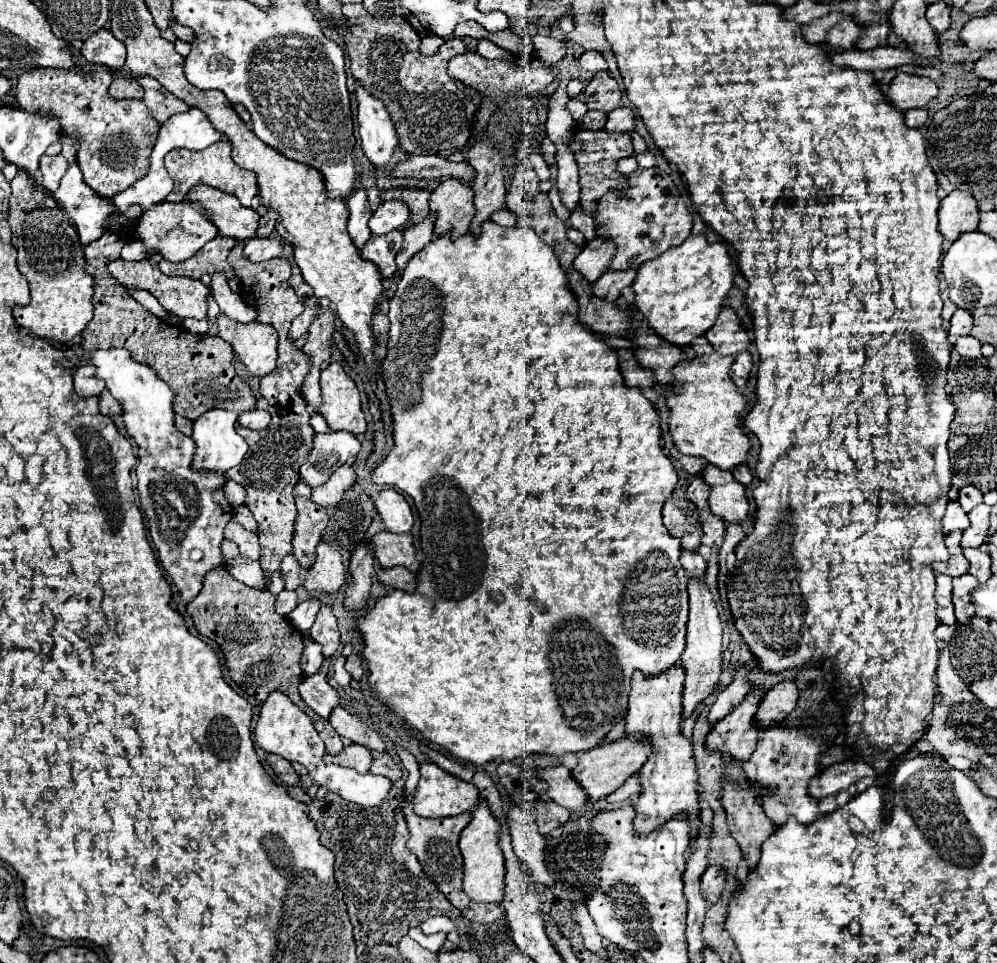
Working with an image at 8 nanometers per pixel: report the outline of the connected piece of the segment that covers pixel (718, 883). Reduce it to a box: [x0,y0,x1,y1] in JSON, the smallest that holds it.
[702,867,724,903]

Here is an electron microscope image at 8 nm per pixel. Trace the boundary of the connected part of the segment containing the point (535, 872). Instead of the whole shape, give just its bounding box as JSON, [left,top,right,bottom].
[510,807,552,887]

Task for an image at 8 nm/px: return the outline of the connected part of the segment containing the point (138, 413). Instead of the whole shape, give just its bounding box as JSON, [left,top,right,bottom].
[90,349,232,603]

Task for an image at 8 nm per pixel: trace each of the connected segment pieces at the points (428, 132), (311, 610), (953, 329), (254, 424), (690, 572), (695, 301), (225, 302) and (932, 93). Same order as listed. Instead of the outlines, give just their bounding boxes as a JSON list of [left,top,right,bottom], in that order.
[[342,3,480,155],[290,597,320,635],[950,309,974,335],[238,409,270,429],[680,551,706,579],[634,235,734,345],[210,273,256,323],[886,73,938,111]]

